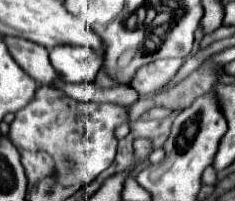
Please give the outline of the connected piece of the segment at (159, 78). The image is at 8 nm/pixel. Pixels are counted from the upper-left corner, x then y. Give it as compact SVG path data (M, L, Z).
M175 58L175 60L155 60L151 64L145 64L135 72L131 86L139 94L147 94L151 90L157 90L157 88L165 86L175 76L175 72L181 68L181 64L183 64L183 60L179 60L179 58Z

